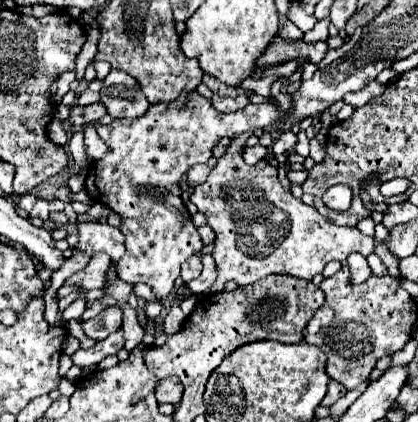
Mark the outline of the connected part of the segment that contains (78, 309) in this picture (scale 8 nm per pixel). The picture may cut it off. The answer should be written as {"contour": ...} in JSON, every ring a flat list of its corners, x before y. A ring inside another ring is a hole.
{"contour":[[80,289,81,297,70,304,62,314,62,320,67,322,71,319,79,319,86,310,86,301,84,299,85,289]]}

